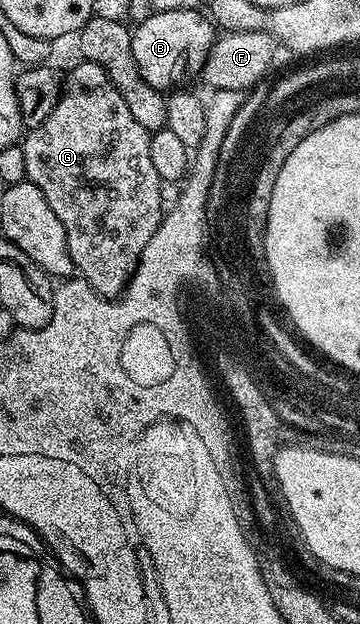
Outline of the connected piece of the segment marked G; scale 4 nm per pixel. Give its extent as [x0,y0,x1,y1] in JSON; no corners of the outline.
[22,60,163,298]

